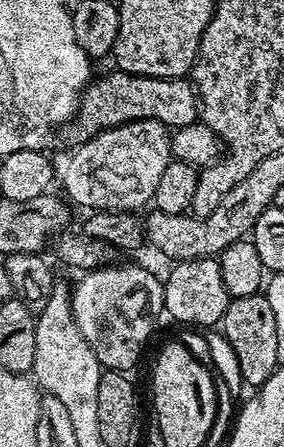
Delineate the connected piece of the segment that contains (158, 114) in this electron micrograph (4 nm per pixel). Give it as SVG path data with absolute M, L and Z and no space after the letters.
M111 69L108 75L92 78L79 96L79 105L75 108L75 117L69 124L71 135L76 144L107 131L110 127L120 127L142 119L157 119L167 128L184 127L200 118L199 94L195 92L194 82L190 78L162 79L131 75L127 71Z

